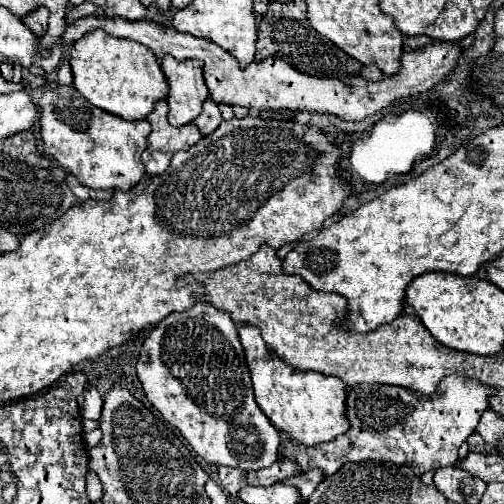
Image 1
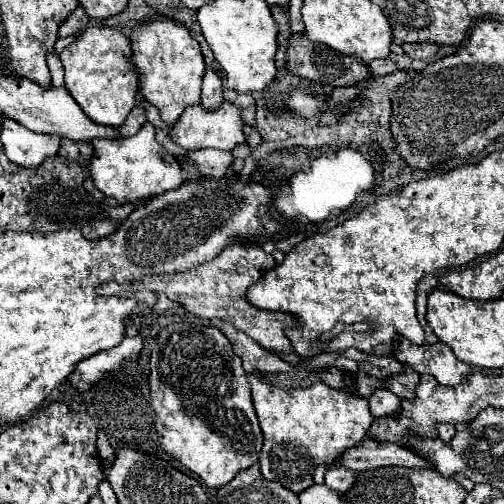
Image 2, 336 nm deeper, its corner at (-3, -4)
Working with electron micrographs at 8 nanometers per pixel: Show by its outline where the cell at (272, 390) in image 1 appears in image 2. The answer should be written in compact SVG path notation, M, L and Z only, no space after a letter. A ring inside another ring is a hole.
M260 372L248 374L252 386L252 400L264 434L264 448L260 452L260 472L268 480L280 482L292 492L312 486L316 466L336 460L346 448L360 444L372 424L366 398L354 396L346 390L334 390L324 382L306 388L280 388L264 382Z

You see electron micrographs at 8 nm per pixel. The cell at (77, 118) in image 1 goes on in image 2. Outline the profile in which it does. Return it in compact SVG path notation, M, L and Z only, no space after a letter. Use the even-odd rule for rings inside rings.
M146 122L138 130L138 134L134 134L130 138L114 138L114 140L96 138L96 140L92 140L94 154L88 160L88 170L92 174L94 186L102 194L116 198L120 204L126 204L126 202L134 204L138 200L146 200L160 192L180 186L180 182L184 182L182 168L178 166L176 158L172 154L168 154L162 144L156 142L154 136L156 136L156 128L150 122Z

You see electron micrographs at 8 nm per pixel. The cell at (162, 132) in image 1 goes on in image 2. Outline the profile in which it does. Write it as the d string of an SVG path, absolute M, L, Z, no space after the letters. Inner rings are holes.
M224 102L218 110L210 112L210 110L204 110L200 104L198 106L190 106L182 116L180 120L172 126L170 130L170 138L172 142L180 144L184 150L200 150L200 148L218 148L218 150L232 150L236 144L244 142L246 136L242 132L242 118L240 118L240 110L230 104L230 102Z

